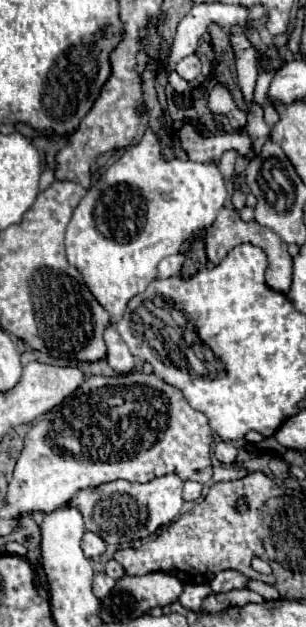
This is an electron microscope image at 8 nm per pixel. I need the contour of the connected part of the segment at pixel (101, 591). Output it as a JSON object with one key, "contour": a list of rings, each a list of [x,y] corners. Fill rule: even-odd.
{"contour":[[[95,574],[95,580],[93,580],[93,592],[95,592],[97,598],[103,600],[103,598],[111,592],[113,586],[115,586],[115,580],[113,580],[113,578],[109,578],[107,574]]]}

